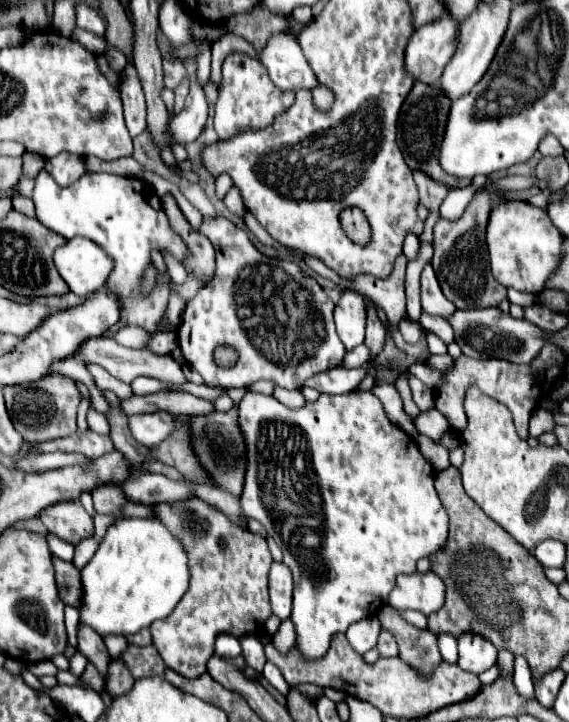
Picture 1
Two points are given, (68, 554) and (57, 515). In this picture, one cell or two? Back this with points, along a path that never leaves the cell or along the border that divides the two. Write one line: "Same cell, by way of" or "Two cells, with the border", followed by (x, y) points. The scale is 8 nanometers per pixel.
Two cells, with the border (49, 533), (53, 534), (54, 536), (57, 536), (59, 539), (65, 540), (66, 542), (75, 545)

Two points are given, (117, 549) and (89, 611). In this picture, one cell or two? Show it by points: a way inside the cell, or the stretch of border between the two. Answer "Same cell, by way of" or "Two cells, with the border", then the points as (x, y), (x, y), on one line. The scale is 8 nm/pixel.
Same cell, by way of (105, 580)

